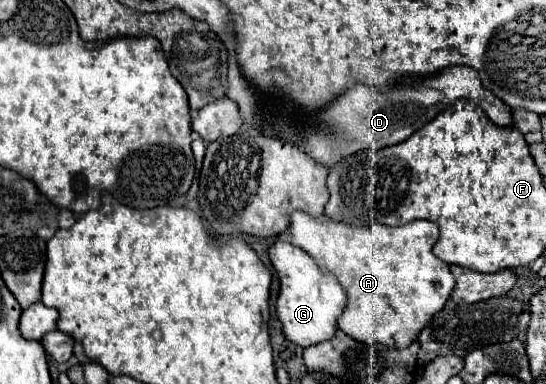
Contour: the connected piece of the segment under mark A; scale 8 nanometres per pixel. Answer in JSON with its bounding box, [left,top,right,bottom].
[287,209,455,347]

